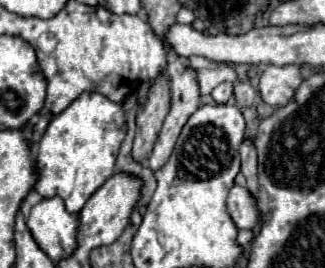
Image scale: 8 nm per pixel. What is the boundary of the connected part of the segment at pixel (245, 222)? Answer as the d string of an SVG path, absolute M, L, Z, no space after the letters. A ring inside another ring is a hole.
M241 185L231 187L227 197L227 211L239 229L253 229L261 215L257 209L257 199L247 191L247 187Z

